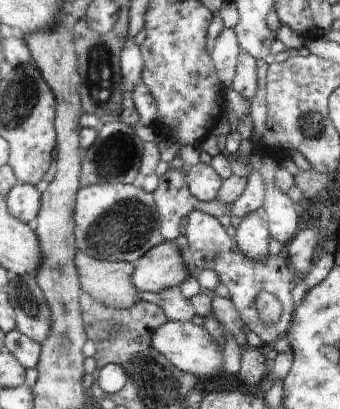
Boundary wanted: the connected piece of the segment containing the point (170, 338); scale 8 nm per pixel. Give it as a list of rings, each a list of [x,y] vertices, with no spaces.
[[[171,321],[160,326],[153,335],[152,345],[169,358],[169,360],[182,371],[196,374],[204,380],[219,374],[223,370],[223,351],[219,350],[218,343],[213,342],[209,330],[203,325],[192,321]]]

